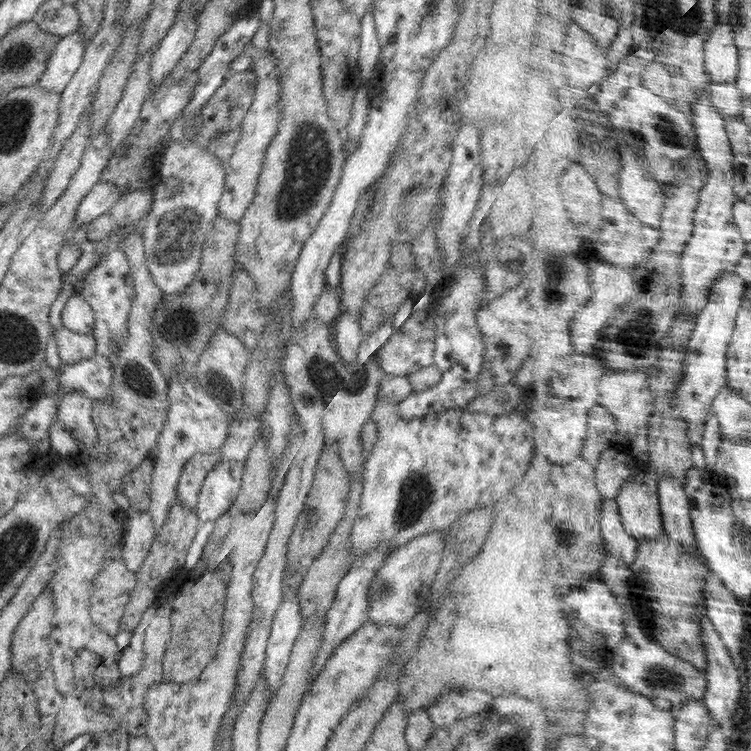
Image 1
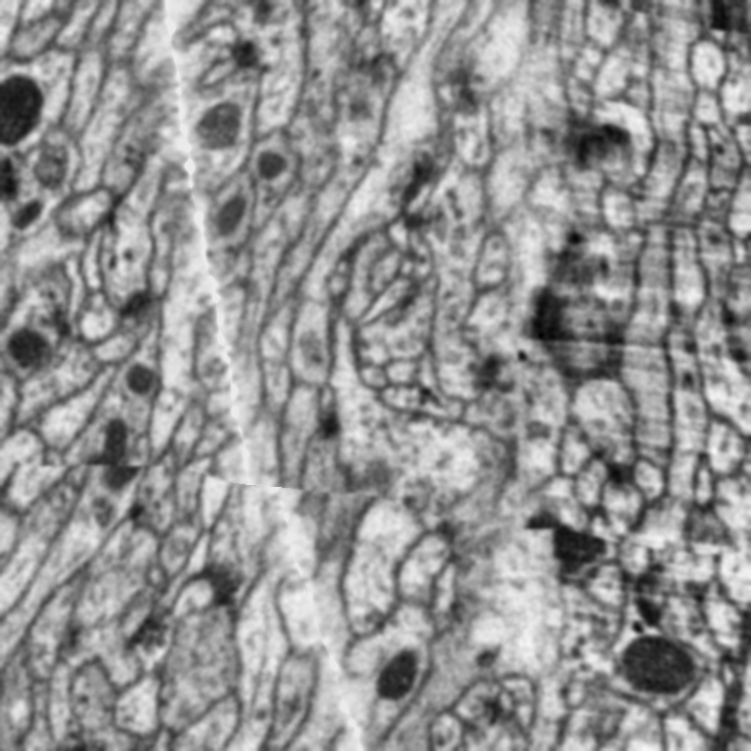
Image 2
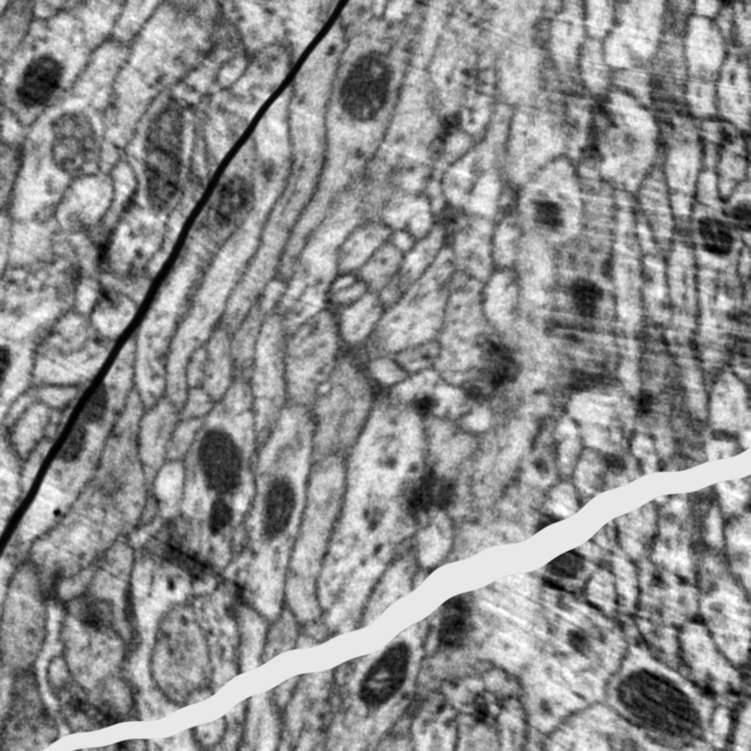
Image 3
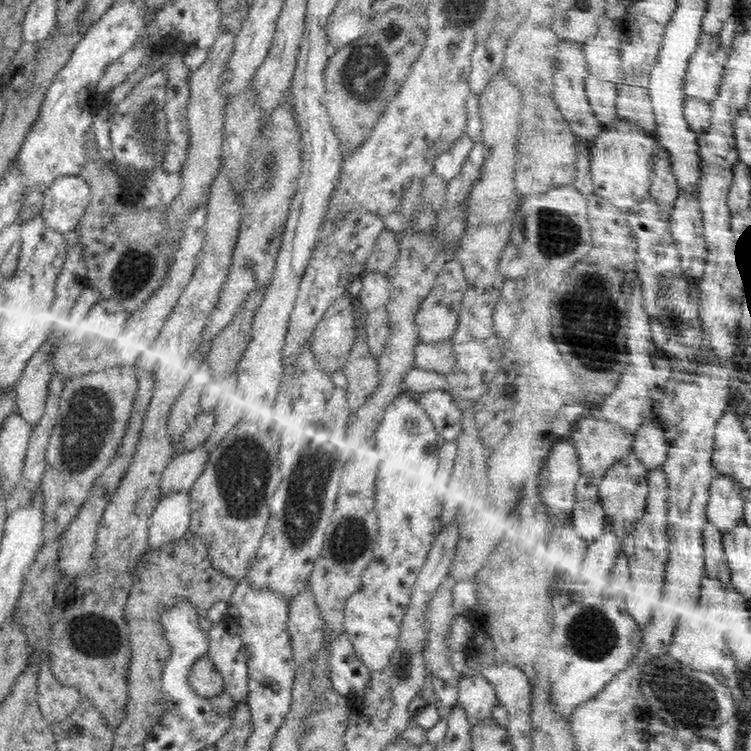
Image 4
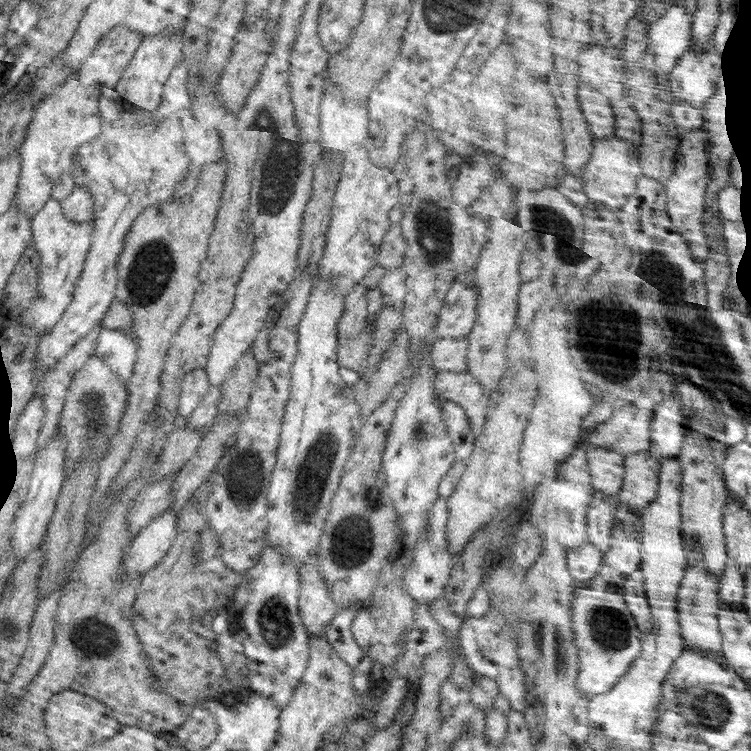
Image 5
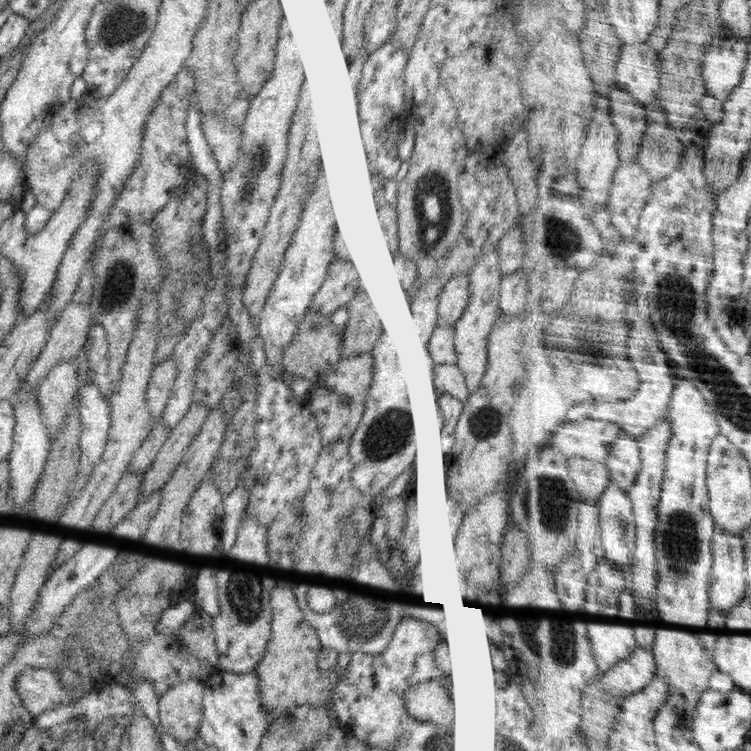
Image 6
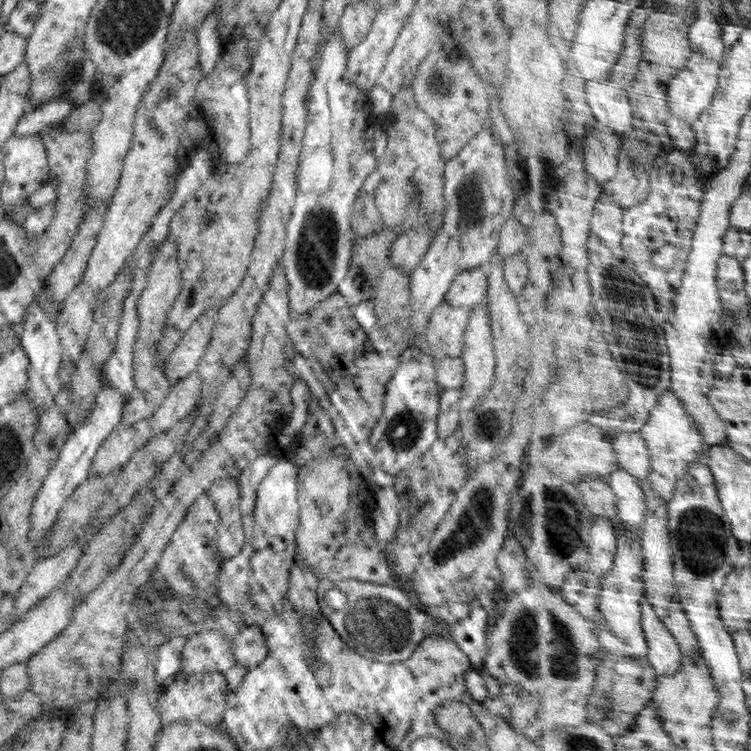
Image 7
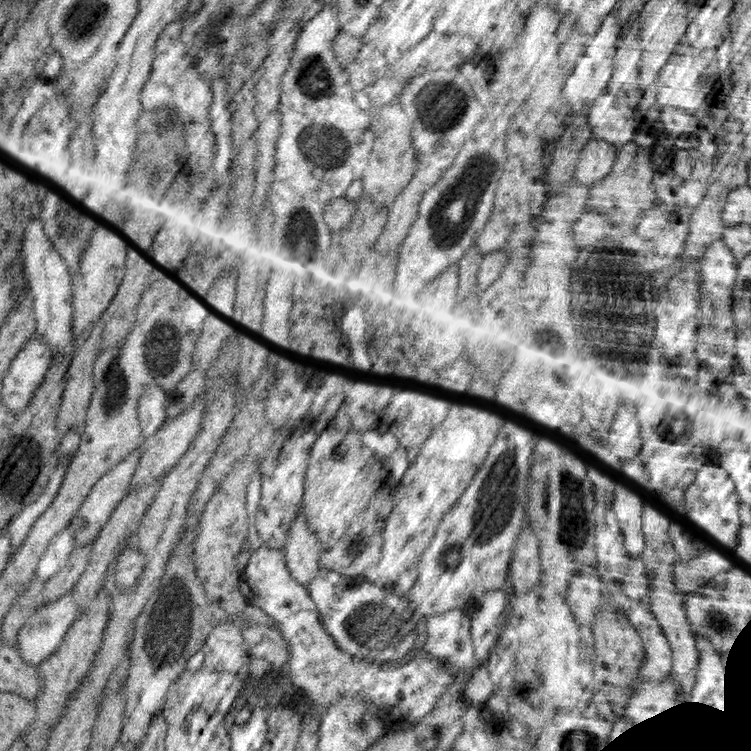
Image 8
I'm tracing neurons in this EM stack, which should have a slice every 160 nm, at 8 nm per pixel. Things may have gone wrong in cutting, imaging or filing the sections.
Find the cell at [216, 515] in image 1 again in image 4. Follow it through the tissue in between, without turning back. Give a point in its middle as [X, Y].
[171, 522]

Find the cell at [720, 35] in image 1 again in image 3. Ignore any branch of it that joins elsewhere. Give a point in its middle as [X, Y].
[707, 47]

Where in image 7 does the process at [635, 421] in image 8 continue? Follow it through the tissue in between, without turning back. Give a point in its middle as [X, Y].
[634, 455]

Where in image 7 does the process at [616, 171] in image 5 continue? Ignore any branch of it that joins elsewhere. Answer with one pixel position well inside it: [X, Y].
[609, 221]

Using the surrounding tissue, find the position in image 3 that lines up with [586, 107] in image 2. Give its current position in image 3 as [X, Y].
[589, 90]

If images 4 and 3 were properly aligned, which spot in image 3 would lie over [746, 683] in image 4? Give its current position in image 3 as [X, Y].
[740, 705]

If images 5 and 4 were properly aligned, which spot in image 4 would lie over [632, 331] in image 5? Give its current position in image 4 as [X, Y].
[614, 325]

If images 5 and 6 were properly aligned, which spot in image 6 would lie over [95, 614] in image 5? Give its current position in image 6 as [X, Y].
[73, 592]

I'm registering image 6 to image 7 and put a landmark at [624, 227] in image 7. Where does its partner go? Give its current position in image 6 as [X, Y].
[642, 223]

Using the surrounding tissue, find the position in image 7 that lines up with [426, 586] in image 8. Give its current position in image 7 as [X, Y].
[411, 590]

